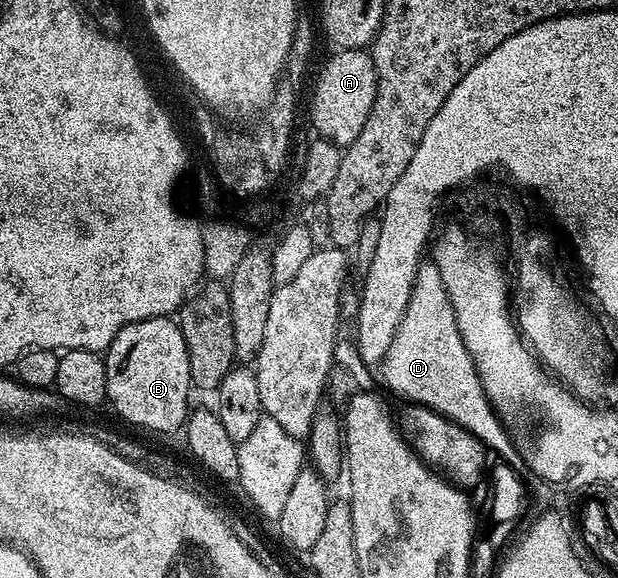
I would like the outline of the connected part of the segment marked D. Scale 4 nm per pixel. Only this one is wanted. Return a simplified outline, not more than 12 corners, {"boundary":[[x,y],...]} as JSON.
{"boundary":[[434,261],[377,373],[518,465]]}

